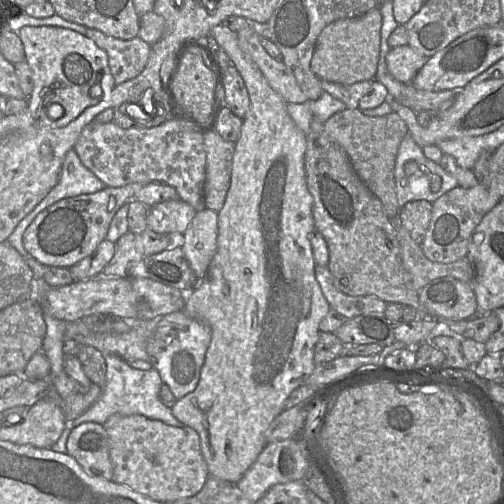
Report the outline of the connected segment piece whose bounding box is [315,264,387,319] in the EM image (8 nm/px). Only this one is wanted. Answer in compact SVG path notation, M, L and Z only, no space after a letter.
M315 265L315 277L330 307L347 319L364 315L383 317L387 303L374 295L349 296L338 291L328 266Z

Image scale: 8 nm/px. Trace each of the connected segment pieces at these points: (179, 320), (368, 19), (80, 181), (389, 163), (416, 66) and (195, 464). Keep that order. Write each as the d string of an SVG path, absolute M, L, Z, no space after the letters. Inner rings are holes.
M177 311L151 320L124 319L135 321L127 333L95 333L84 337L81 345L90 345L103 354L114 354L128 363L137 360L149 362L155 368L174 397L179 400L193 392L199 382L206 352L211 341L211 329L203 321Z
M380 8L362 16L340 19L327 25L319 34L310 63L311 71L320 79L351 85L375 80L380 56L382 15Z
M73 148L70 149L65 155L58 183L20 220L7 242L24 258L32 257L23 245L23 234L38 213L62 198L94 193L105 187L106 185L83 165L76 151Z
M345 109L324 123L318 144L335 143L343 148L358 177L381 201L386 216L393 222L397 221L400 211L395 191L394 167L399 145L407 134L406 123L394 112L370 117L360 109Z
M408 44L390 49L386 55L388 72L404 84L412 82L427 60L427 57L419 54Z
M115 414L108 418L104 428L109 439L112 480L135 492L171 503L197 494L210 477L199 434L190 427L177 428L142 415Z

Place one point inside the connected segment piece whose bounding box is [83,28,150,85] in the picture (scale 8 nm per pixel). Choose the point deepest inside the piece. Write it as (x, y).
(127, 58)

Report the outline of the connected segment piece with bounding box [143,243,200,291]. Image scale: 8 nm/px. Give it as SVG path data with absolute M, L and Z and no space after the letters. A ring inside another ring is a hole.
M177 243L159 253L143 257L146 277L182 291L192 291L198 279Z

